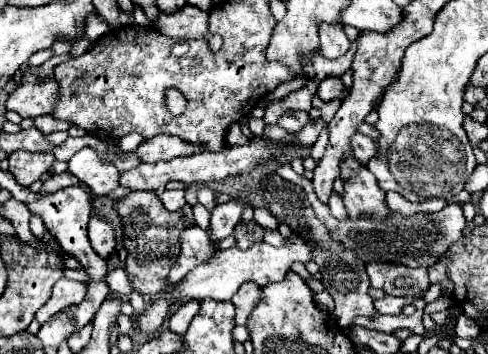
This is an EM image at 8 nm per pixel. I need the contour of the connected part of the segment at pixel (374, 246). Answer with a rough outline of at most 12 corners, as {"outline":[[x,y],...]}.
{"outline":[[291,165],[331,239],[365,265],[431,267],[467,227],[459,203],[439,213],[335,219]]}

